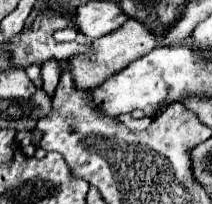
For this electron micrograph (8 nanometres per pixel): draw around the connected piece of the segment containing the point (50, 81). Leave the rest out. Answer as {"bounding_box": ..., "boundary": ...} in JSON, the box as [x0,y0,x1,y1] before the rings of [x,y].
{"bounding_box":[41,59,60,97],"boundary":[[[54,59],[45,62],[41,67],[42,89],[51,97],[54,96],[60,73],[60,61]]]}

